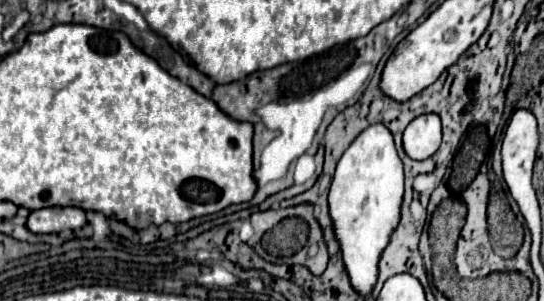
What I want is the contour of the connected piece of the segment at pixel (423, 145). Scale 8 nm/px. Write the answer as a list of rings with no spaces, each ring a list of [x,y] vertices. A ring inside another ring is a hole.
[[[433,113],[413,119],[405,129],[403,149],[415,161],[429,159],[439,149],[439,145],[441,145],[441,121]]]

